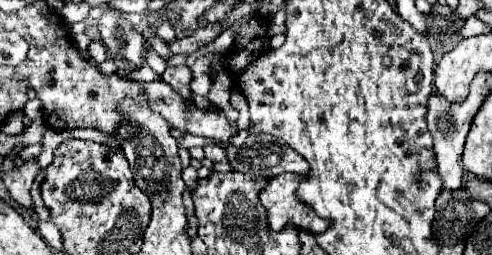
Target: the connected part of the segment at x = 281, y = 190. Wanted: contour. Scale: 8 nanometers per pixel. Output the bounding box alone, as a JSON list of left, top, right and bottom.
[262,174,332,234]

